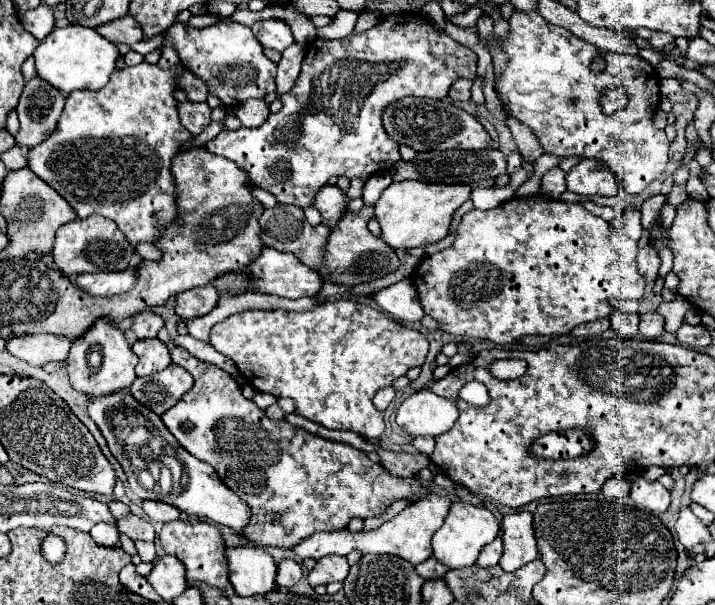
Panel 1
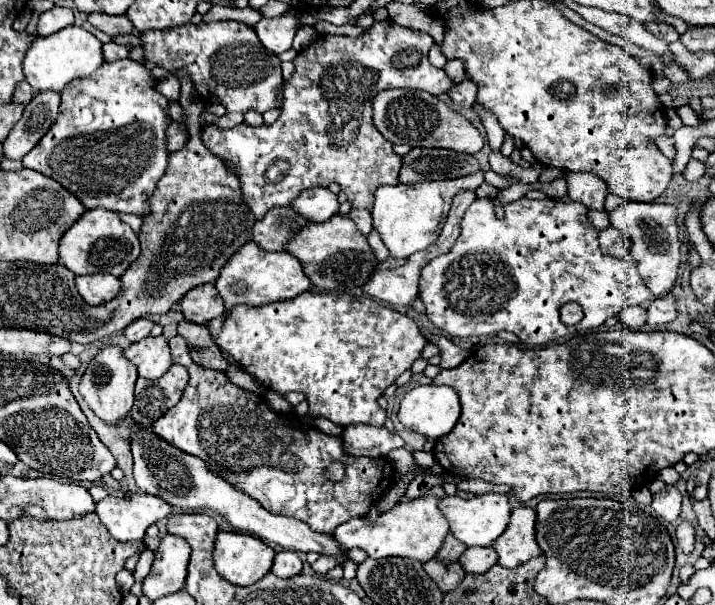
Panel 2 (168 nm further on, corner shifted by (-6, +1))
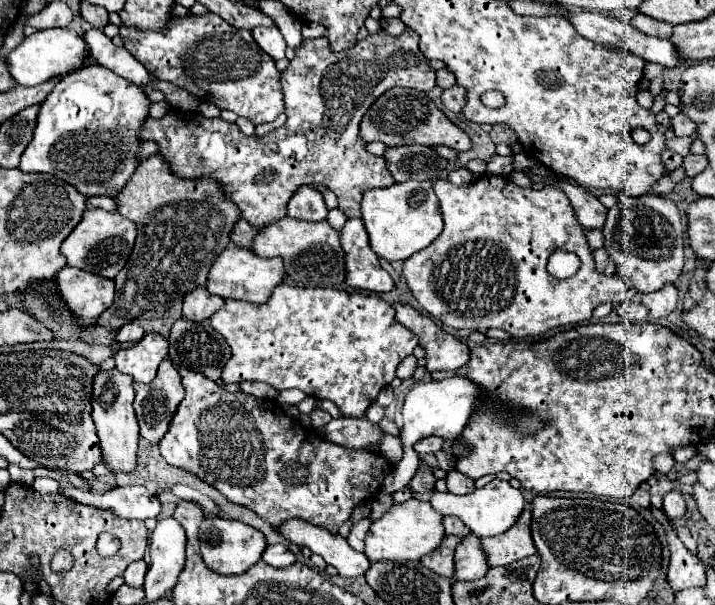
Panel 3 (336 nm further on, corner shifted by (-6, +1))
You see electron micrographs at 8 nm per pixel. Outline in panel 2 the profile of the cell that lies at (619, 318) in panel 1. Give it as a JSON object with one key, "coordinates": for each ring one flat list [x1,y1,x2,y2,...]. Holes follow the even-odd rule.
{"coordinates":[[626,307,620,313,622,321,628,325,628,329,642,329,646,325,646,309,644,307]]}

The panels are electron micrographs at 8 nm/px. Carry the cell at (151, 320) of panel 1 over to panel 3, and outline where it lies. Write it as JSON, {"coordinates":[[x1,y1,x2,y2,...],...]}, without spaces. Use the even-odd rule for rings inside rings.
{"coordinates":[[126,323,118,329,118,335,116,335,116,341,120,343,136,343,140,341,144,335,144,329,138,325,138,323]]}

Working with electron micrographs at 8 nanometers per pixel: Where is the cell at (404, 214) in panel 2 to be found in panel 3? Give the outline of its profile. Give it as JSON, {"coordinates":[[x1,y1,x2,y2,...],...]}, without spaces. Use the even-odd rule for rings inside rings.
{"coordinates":[[404,181,386,189,370,189,362,195,360,211,372,251,390,263,406,261,426,249,442,233,440,203,430,181]]}

